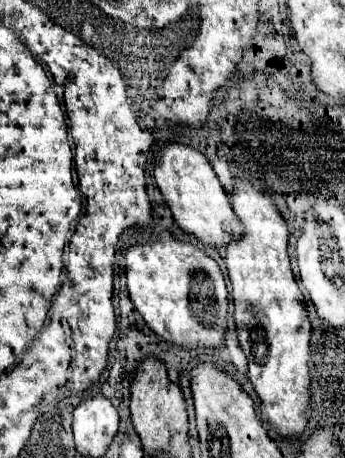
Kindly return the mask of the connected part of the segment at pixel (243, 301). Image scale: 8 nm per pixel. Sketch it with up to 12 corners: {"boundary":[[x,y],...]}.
{"boundary":[[248,180],[222,248],[262,412],[308,424],[310,324],[288,224]]}

